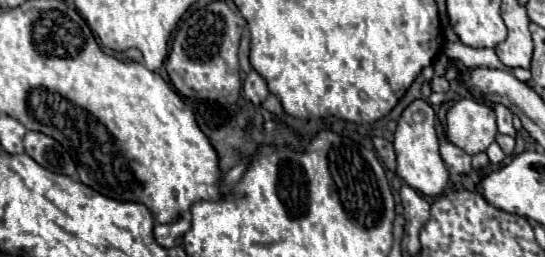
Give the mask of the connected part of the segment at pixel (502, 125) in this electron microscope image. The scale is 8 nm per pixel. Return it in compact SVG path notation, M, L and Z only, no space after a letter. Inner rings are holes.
M496 104L494 106L494 112L496 112L496 124L498 124L498 132L502 134L510 134L510 136L516 136L516 130L512 126L512 112L508 108L504 108L502 104Z

